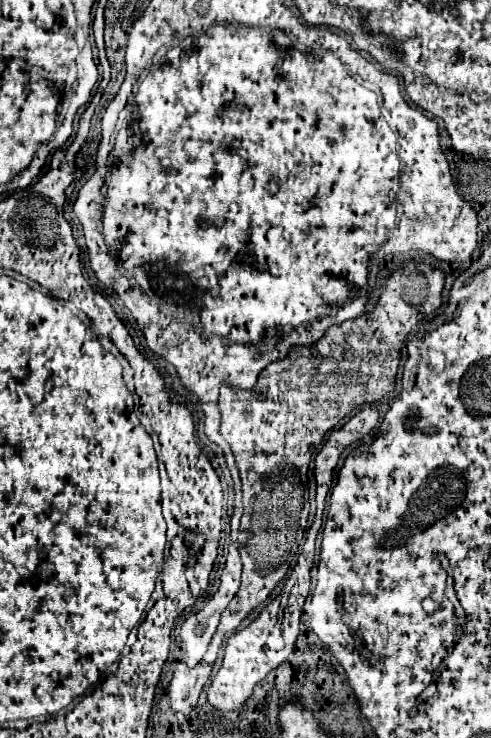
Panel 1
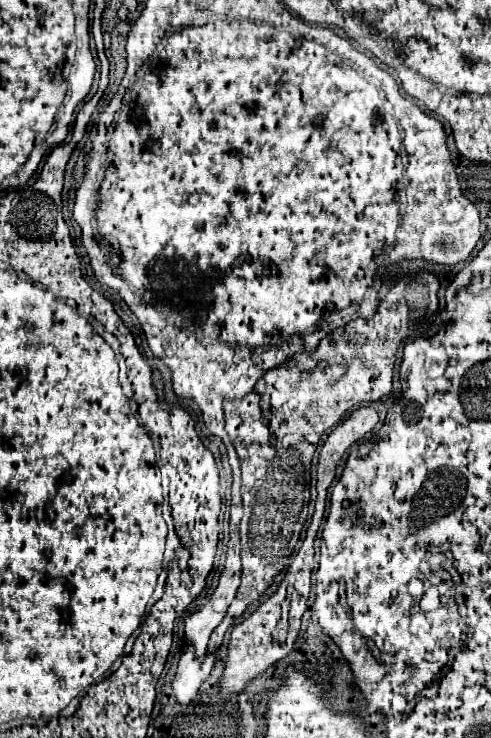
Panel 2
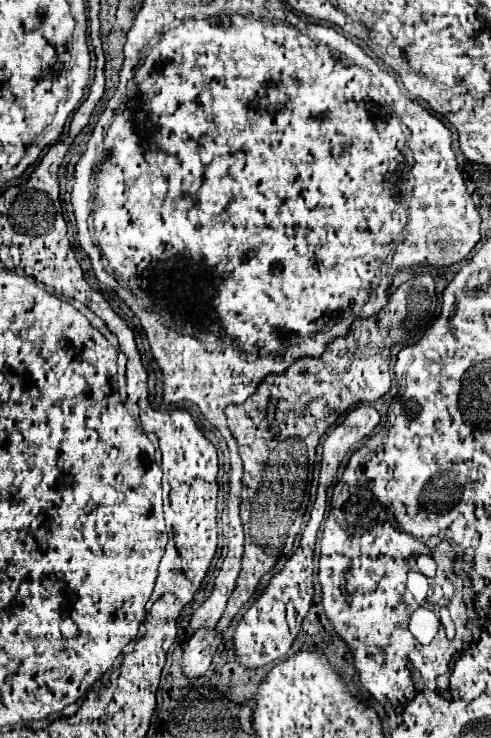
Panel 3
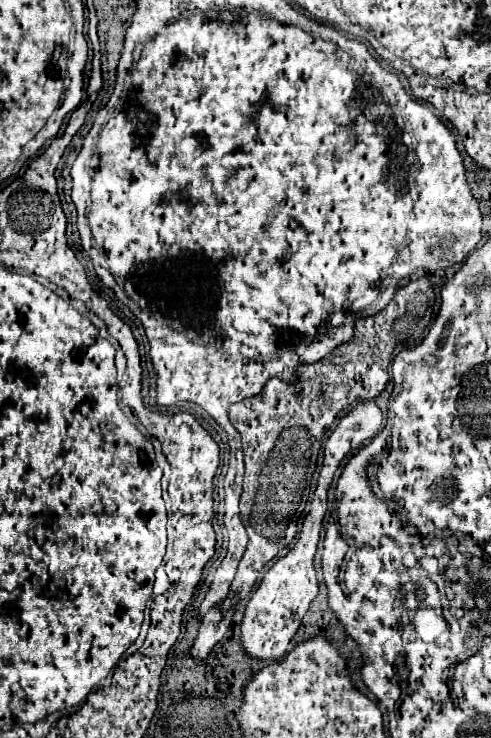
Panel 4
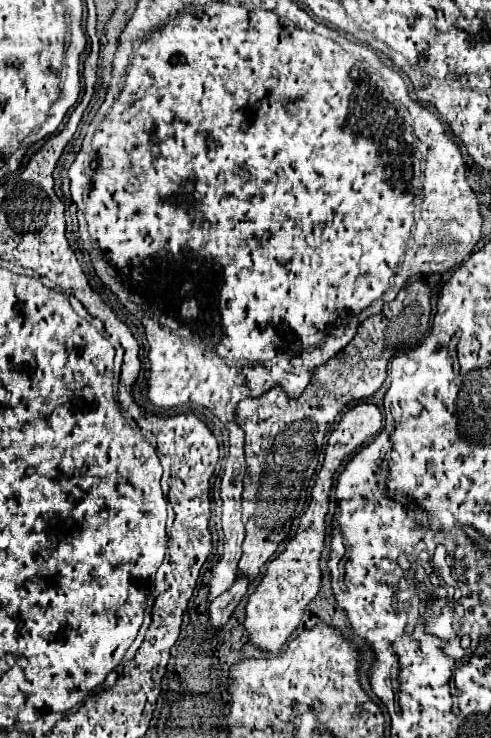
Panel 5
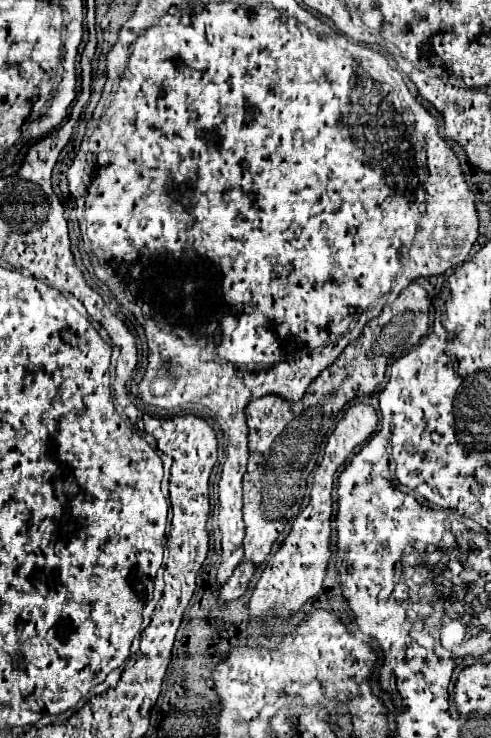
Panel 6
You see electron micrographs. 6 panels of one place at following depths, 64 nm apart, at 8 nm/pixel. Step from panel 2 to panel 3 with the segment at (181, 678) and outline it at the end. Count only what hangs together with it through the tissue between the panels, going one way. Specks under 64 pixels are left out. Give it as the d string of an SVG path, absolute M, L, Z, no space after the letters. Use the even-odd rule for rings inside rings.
M200 630L188 640L188 646L182 654L182 674L188 678L190 684L194 684L194 680L206 674L220 642L222 636L218 636L214 630L212 632Z

